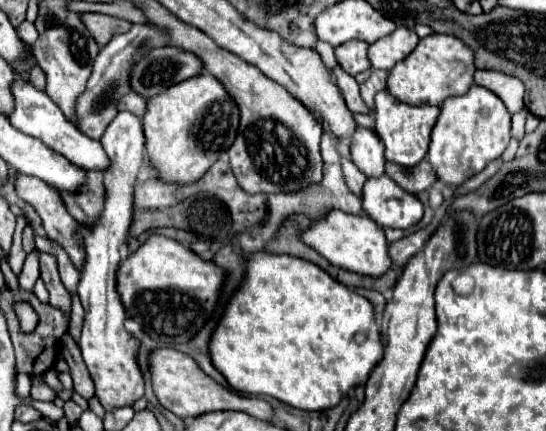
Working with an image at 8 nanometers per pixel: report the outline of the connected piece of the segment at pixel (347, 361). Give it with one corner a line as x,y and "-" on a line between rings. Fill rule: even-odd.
254,252
246,258
246,274
242,284
234,290
234,294
230,296
230,300
224,306
224,312
216,324
216,328
212,330
210,336
210,344
208,344
208,352
212,358
212,366
226,378
226,382
230,384
232,390
236,392
244,392
244,394
264,394
264,396
272,396
288,406
300,408
300,410
324,410
324,408
332,408
336,406
354,386
364,384
368,380
370,370
380,362
382,358
382,340
380,340
380,330
374,322
374,308
372,304
356,294
354,290
350,290
348,286
336,282
332,276
328,276
320,266
316,266
310,260
292,256
292,254
270,254
270,252

